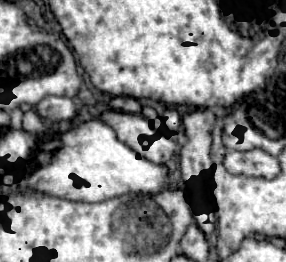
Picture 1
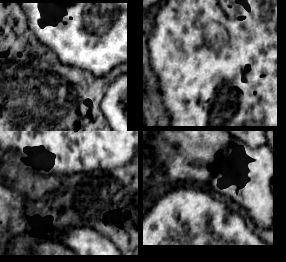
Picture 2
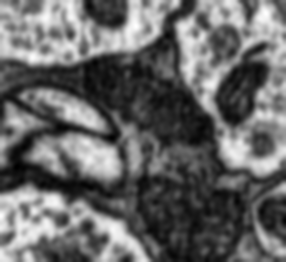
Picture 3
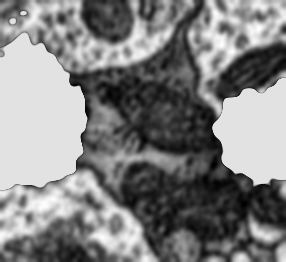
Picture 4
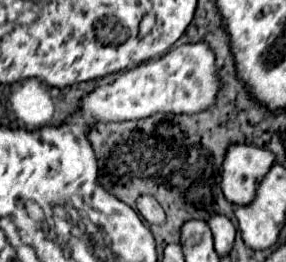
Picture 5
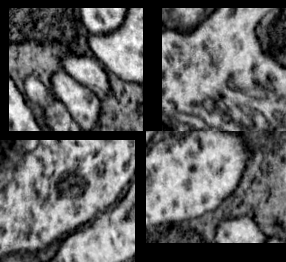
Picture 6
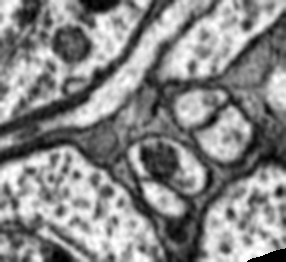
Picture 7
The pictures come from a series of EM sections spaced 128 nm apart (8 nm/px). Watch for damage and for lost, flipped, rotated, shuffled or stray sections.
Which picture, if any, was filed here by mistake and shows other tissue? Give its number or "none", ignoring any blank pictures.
1

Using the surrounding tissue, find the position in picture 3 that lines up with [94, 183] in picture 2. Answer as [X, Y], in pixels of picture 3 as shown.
[99, 59]

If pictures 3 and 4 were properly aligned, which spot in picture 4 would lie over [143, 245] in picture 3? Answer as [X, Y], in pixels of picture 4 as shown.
[143, 245]

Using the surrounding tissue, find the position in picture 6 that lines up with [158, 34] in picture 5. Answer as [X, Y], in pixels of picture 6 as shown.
[125, 172]

